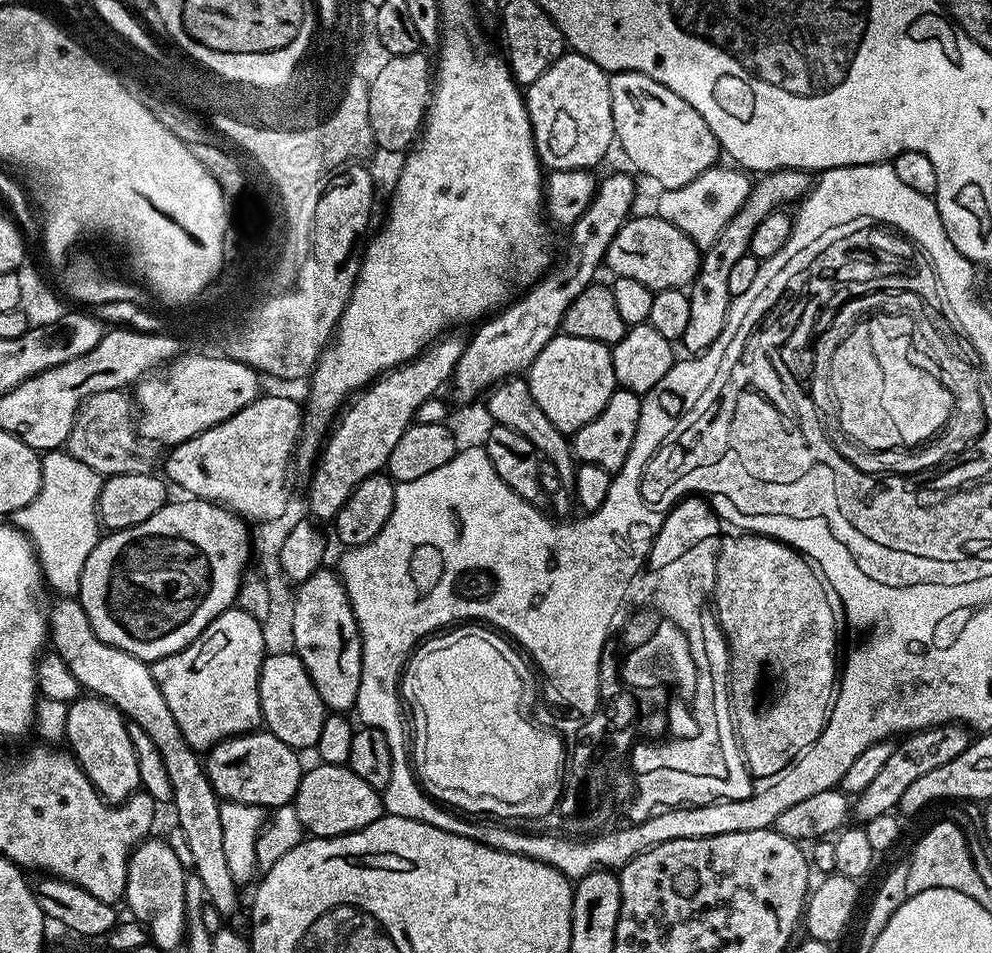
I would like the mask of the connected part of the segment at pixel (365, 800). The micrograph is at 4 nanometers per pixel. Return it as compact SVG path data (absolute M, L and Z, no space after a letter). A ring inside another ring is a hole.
M317 763L303 773L294 801L298 818L305 833L316 838L325 836L344 836L347 832L357 832L370 822L374 822L384 812L381 793L374 786L362 782L342 764Z

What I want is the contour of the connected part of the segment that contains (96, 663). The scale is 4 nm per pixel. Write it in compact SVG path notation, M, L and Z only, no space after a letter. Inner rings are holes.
M64 598L59 602L61 604L54 605L52 609L49 607L46 612L51 651L70 666L70 674L78 678L85 693L113 704L131 723L142 726L154 746L158 746L158 754L162 754L162 762L166 762L166 774L170 774L170 804L176 807L174 824L182 830L186 845L190 846L191 871L202 880L206 900L214 905L220 916L229 918L240 908L240 890L231 877L226 850L223 849L222 801L208 781L201 757L200 760L196 757L199 755L188 745L182 730L178 730L178 722L174 722L170 706L166 706L166 698L162 698L162 690L158 690L154 682L151 667L145 661L134 658L134 654L126 654L126 650L118 650L102 642L102 638L94 634L79 599Z

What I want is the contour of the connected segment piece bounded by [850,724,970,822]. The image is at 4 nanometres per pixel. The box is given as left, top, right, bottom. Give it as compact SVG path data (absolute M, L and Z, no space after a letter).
M939 724L936 728L923 728L920 732L905 735L893 747L890 758L882 766L882 771L870 781L870 786L866 786L866 790L851 801L851 815L860 819L857 821L866 822L870 818L878 818L878 814L892 812L913 782L918 782L922 774L930 774L930 770L938 770L938 766L946 766L946 762L958 758L958 754L968 749L969 743L970 732L963 724Z

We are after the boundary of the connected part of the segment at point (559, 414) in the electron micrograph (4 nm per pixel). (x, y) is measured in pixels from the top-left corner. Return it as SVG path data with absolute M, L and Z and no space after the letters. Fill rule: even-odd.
M557 334L551 342L534 358L528 368L526 379L534 394L534 402L542 406L542 414L558 426L565 434L574 434L586 422L602 414L602 406L610 402L616 391L616 375L612 361L611 347L590 338L574 338Z

